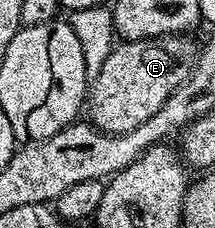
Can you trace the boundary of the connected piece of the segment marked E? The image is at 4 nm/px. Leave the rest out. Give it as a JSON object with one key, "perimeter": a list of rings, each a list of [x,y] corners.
{"perimeter":[[[171,34],[168,38],[144,38],[142,42],[125,40],[114,45],[113,51],[99,71],[98,78],[91,82],[91,89],[87,94],[88,121],[105,134],[126,134],[139,128],[139,124],[143,124],[151,116],[155,116],[155,112],[163,108],[171,92],[175,92],[175,88],[186,82],[193,72],[193,67],[197,65],[199,46],[191,39],[192,37],[184,34]]]}

